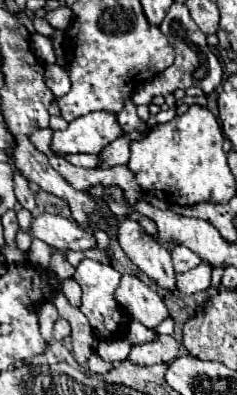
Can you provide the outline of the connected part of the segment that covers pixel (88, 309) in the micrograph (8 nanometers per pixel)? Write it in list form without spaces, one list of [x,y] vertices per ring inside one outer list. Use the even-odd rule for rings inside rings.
[[[82,259],[78,265],[76,265],[76,273],[72,275],[72,279],[82,287],[82,313],[88,317],[90,325],[92,325],[92,333],[98,337],[98,339],[116,339],[120,335],[126,333],[126,327],[128,327],[128,315],[124,313],[124,309],[120,311],[120,303],[114,299],[114,291],[120,283],[120,273],[110,267],[110,265],[104,265],[100,261],[94,261],[94,259]],[[114,311],[114,317],[110,319],[108,325],[104,325],[104,319],[108,317],[108,313]],[[118,311],[118,315],[116,315]],[[118,319],[118,329],[114,329],[112,325],[116,323]]]

